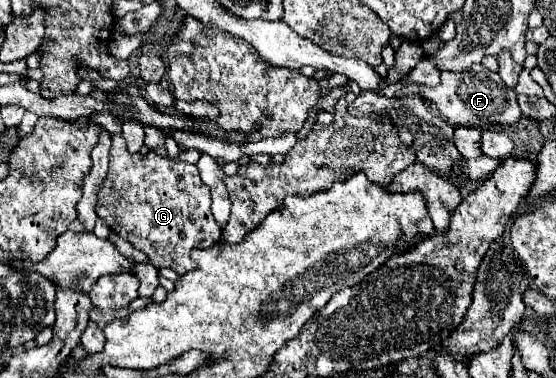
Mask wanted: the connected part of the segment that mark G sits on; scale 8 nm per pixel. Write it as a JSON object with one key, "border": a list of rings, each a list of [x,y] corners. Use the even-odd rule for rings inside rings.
{"border":[[[123,134],[113,136],[109,160],[107,178],[99,190],[97,216],[115,234],[145,252],[153,266],[173,268],[181,276],[195,270],[197,264],[191,260],[191,250],[209,248],[221,240],[221,230],[211,214],[211,194],[201,182],[197,166],[179,158],[163,158],[155,152],[145,158],[139,152],[129,154]]]}

